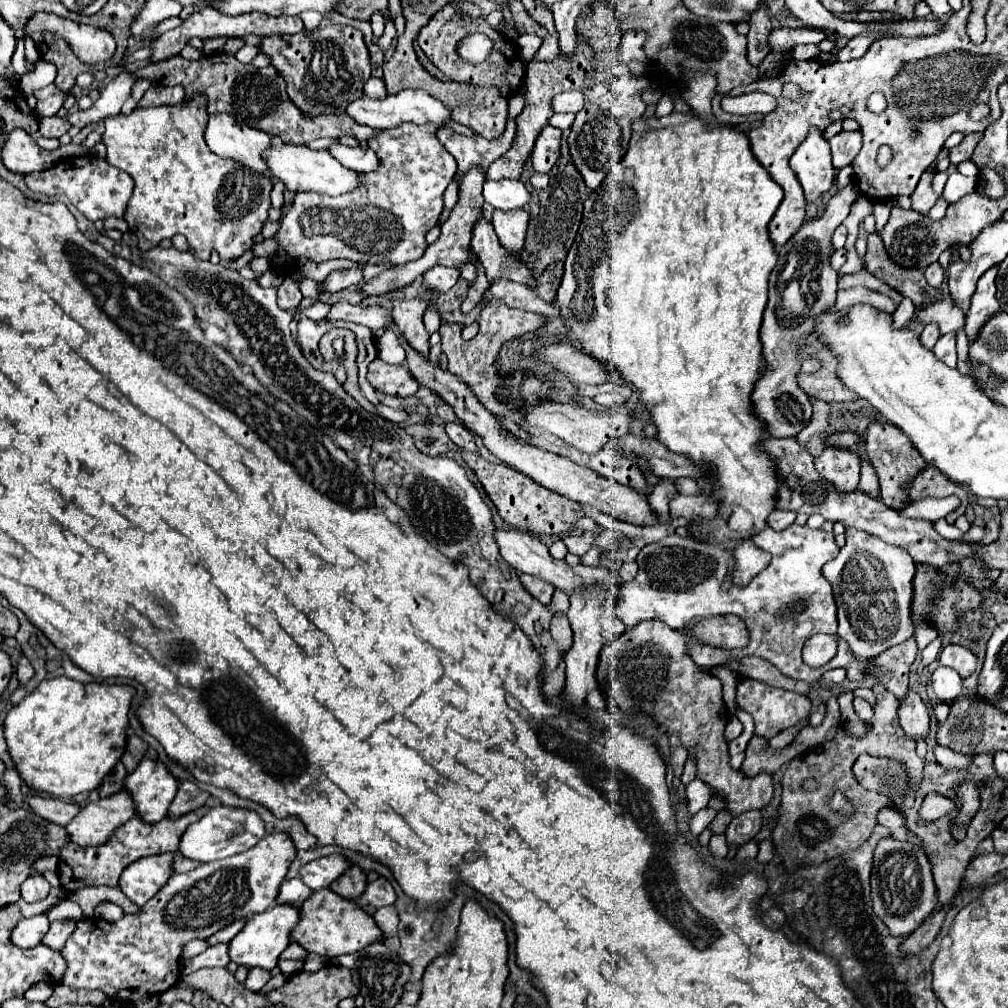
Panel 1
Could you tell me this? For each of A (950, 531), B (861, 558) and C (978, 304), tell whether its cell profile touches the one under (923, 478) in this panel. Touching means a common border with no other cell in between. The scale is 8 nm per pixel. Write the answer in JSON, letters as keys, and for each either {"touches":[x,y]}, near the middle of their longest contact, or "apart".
{"A":{"touches":[947,522]},"B":"apart","C":"apart"}

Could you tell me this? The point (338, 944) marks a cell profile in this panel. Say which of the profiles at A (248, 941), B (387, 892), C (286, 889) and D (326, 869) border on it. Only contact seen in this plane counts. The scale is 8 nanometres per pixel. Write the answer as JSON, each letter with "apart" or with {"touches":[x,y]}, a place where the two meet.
{"A":{"touches":[294,925]},"B":{"touches":[358,905]},"C":{"touches":[305,899]},"D":{"touches":[321,888]}}

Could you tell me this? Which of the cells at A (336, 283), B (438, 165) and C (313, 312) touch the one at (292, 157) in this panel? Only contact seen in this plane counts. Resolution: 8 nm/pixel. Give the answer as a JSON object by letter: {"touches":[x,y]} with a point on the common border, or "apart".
{"A":"apart","B":{"touches":[329,194]},"C":"apart"}

